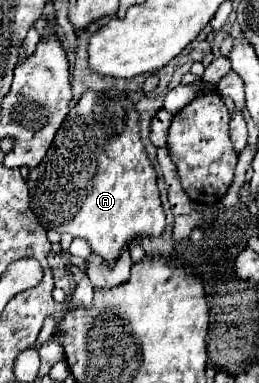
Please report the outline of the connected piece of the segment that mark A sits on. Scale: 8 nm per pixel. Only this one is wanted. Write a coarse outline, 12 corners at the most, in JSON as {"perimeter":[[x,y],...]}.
{"perimeter":[[83,92],[29,172],[41,224],[113,266],[161,236],[131,98]]}

